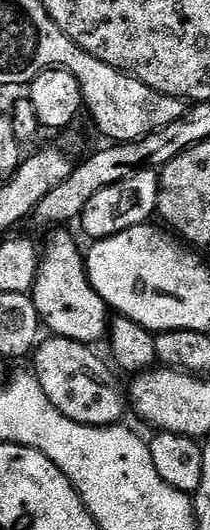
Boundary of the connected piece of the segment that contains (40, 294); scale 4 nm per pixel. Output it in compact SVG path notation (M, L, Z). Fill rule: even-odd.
M56 228L50 234L52 237L42 242L39 270L29 296L48 334L94 346L95 341L102 342L107 336L109 306L97 295L93 283L89 283L84 250L79 250L74 235L67 232L71 231Z

